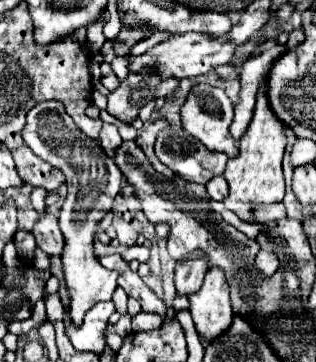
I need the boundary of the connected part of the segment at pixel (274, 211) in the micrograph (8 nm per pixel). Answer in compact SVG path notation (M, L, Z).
M261 204L261 208L257 208L257 212L253 212L253 216L257 216L257 222L261 224L269 224L275 220L281 220L287 216L285 212L285 204Z

